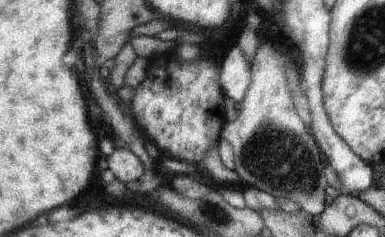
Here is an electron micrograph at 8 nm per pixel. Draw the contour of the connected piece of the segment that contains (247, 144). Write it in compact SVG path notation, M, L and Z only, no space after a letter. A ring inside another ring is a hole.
M261 44L250 66L250 84L245 97L237 106L239 116L233 122L223 126L221 138L227 140L233 148L235 172L245 186L252 186L263 192L272 194L275 198L289 198L299 209L315 216L325 210L325 176L321 166L321 152L317 148L315 138L309 128L297 116L291 92L286 78L287 58L278 51L275 52L269 44Z

